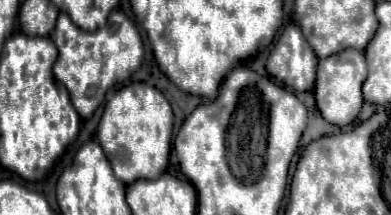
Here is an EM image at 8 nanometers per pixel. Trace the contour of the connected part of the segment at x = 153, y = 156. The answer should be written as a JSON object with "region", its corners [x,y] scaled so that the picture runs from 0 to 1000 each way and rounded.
{"region":[[[332,386],[297,414],[271,470],[246,647],[261,674],[292,814],[327,860],[348,833],[394,833],[425,786],[440,674],[440,581],[445,535],[425,451],[373,386]]]}

